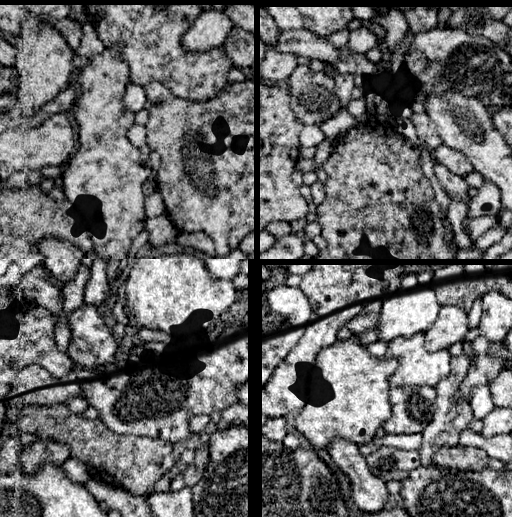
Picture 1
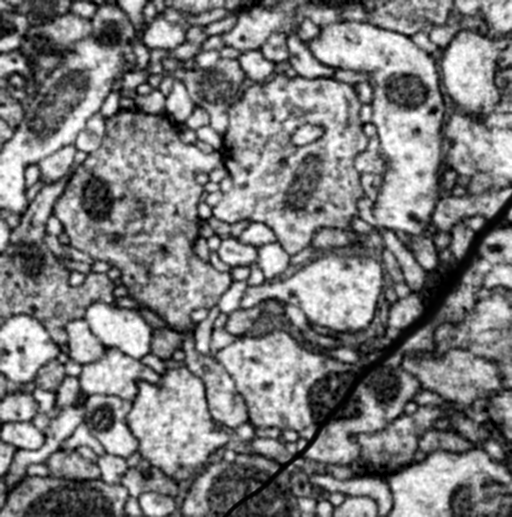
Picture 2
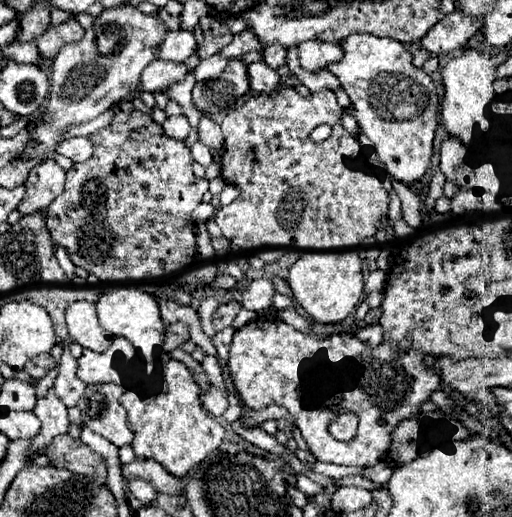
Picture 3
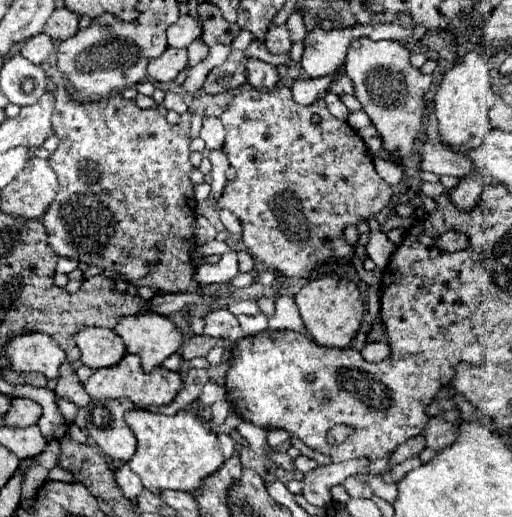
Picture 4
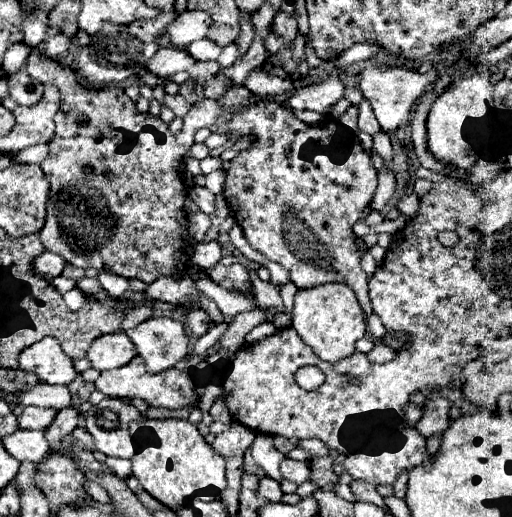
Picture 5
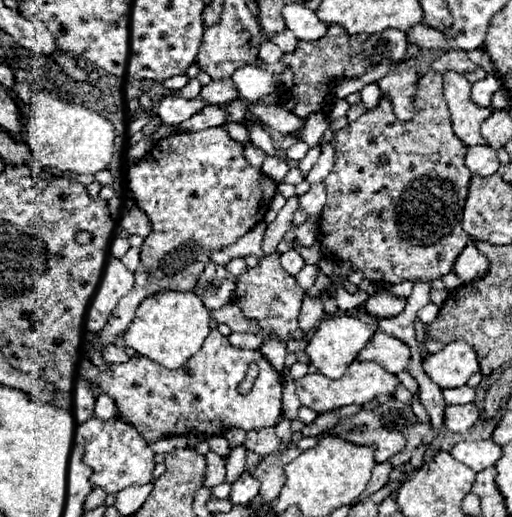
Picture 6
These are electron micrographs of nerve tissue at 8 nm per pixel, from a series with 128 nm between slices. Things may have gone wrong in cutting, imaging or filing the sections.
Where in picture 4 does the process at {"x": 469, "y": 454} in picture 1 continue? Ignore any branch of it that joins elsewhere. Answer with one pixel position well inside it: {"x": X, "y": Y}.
{"x": 93, "y": 472}

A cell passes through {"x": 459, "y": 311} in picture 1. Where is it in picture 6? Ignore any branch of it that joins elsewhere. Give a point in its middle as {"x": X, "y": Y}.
{"x": 389, "y": 354}

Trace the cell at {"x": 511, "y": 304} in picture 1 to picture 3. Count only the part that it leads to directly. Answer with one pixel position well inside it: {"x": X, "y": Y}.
{"x": 22, "y": 330}

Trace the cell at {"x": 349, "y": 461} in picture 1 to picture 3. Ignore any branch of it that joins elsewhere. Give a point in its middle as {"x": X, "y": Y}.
{"x": 145, "y": 493}

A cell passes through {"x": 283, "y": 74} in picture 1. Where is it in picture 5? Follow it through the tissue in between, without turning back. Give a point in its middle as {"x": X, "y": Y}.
{"x": 260, "y": 83}

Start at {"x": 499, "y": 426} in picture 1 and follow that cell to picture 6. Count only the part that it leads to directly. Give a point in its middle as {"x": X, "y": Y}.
{"x": 479, "y": 456}

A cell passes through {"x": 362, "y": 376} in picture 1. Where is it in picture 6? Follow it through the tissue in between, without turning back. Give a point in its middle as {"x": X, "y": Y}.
{"x": 325, "y": 477}

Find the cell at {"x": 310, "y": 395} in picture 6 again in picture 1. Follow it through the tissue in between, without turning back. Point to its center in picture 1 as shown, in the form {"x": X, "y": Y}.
{"x": 414, "y": 366}

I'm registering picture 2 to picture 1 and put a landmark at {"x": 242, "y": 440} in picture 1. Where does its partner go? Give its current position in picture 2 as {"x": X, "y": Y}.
{"x": 262, "y": 457}

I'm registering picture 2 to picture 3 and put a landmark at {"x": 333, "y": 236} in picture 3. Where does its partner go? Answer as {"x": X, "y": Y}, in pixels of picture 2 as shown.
{"x": 337, "y": 229}

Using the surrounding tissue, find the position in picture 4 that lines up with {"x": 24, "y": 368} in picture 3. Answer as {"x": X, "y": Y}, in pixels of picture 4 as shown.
{"x": 26, "y": 380}

